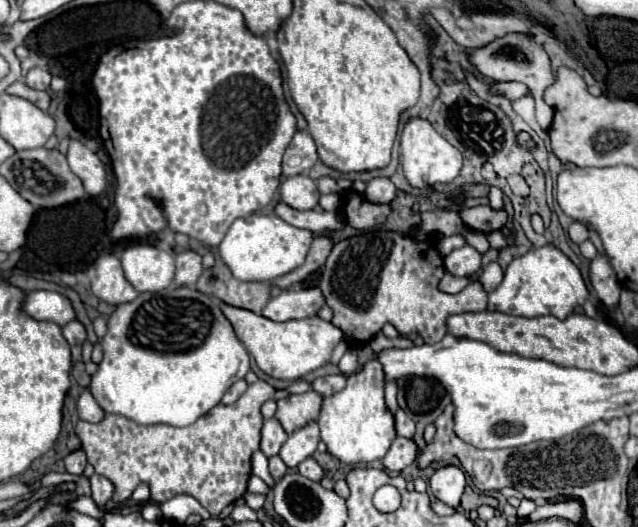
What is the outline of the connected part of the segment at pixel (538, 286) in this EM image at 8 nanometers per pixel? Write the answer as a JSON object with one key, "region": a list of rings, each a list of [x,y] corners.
{"region":[[[546,244],[510,262],[504,272],[504,282],[488,294],[488,310],[498,310],[524,318],[536,318],[544,314],[566,318],[574,312],[574,308],[582,306],[588,296],[590,292],[578,266],[554,244]]]}

